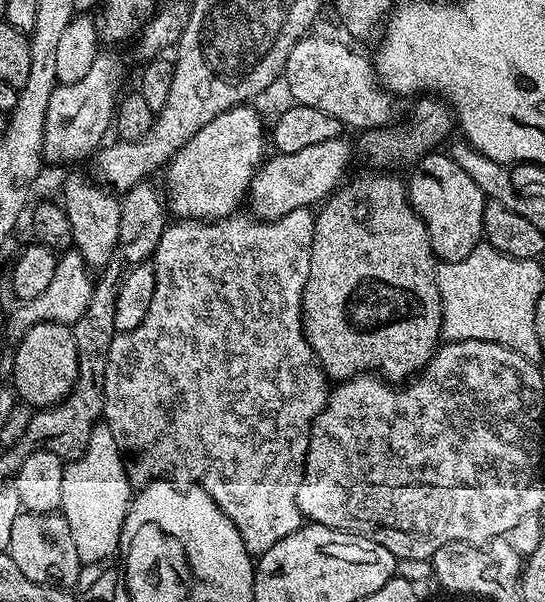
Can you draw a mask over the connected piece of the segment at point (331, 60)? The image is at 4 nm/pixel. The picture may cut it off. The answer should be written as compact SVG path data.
M314 35L303 36L300 42L296 42L292 54L288 54L284 81L290 87L289 99L336 118L347 129L369 130L389 125L392 96L376 83L371 61L338 40Z

